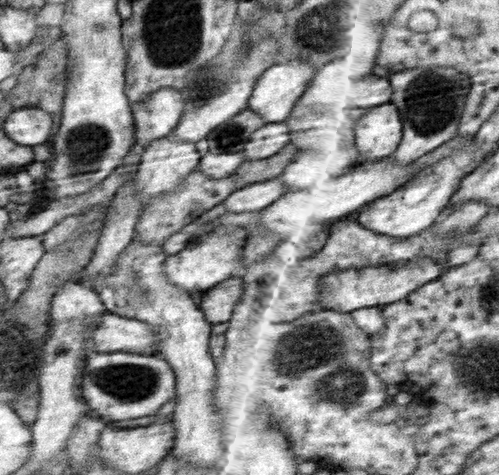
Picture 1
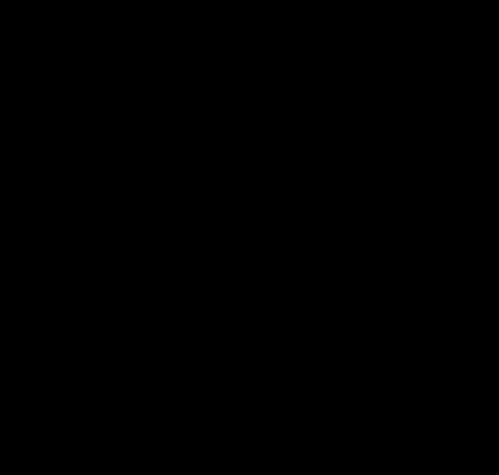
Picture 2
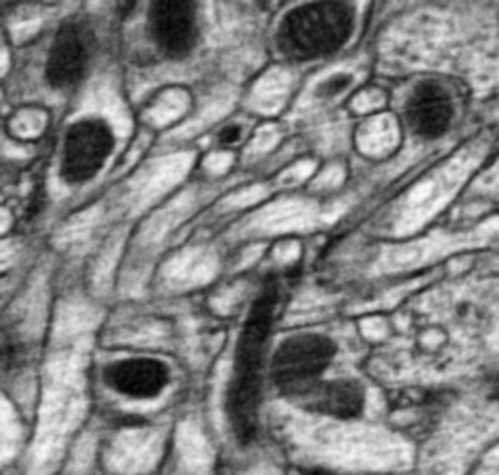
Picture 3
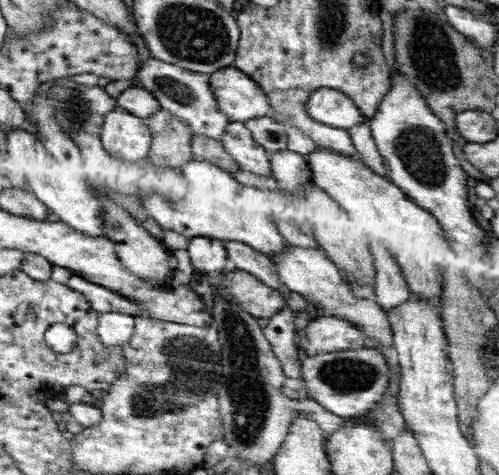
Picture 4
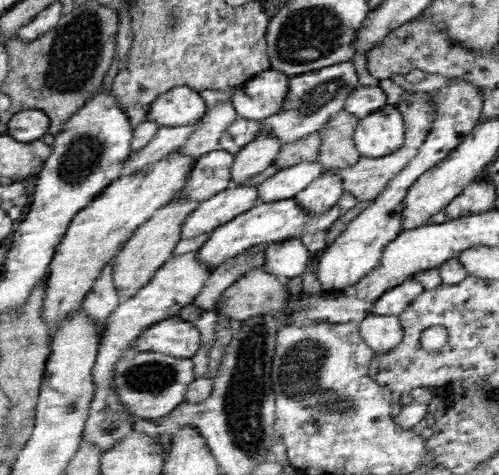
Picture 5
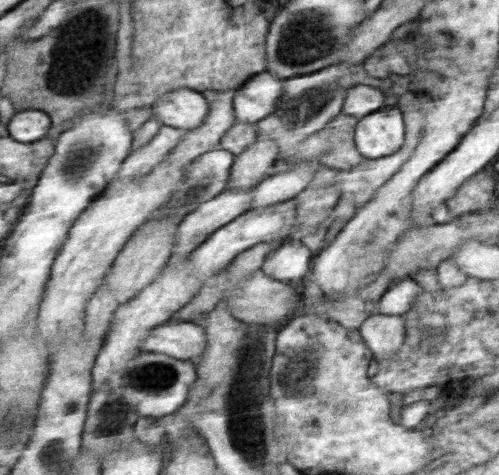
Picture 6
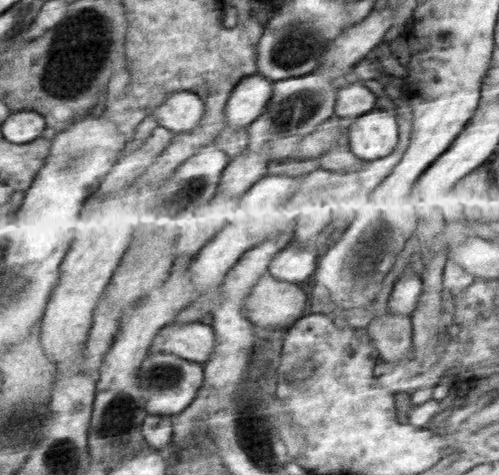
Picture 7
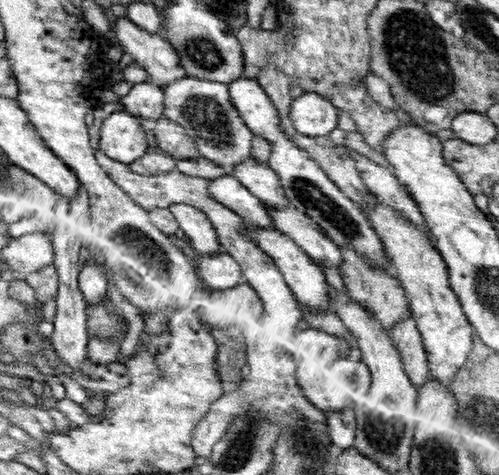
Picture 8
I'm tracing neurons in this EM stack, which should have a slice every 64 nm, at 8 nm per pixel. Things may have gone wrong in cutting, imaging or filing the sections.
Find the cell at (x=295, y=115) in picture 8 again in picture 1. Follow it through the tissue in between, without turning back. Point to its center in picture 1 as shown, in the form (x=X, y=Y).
(x=159, y=114)

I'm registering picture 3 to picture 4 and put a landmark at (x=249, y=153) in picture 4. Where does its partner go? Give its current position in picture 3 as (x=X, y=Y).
(x=255, y=152)

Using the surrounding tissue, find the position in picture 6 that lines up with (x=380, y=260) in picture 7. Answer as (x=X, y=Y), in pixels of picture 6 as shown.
(x=373, y=261)

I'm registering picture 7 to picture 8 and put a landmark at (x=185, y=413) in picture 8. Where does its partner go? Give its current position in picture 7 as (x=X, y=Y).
(x=314, y=414)

